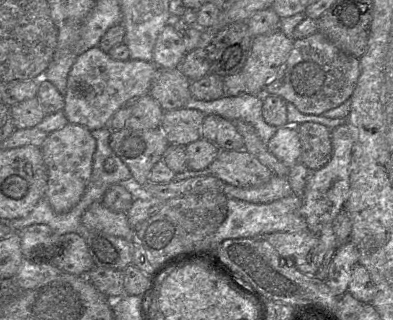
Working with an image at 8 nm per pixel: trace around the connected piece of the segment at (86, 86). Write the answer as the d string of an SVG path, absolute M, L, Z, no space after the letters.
M99 46L78 55L67 79L63 112L68 123L77 124L93 131L107 127L115 112L128 100L149 94L158 67L142 60L115 60Z

